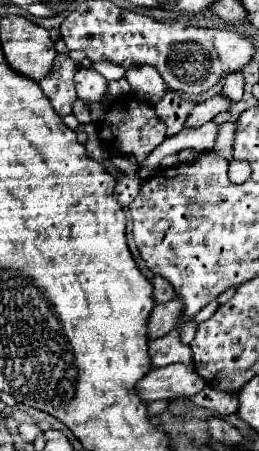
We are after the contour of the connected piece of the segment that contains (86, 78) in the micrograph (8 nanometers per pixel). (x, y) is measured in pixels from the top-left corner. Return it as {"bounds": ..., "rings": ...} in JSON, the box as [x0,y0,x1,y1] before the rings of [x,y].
{"bounds":[75,68,109,104],"rings":[[[79,68],[75,74],[75,86],[77,86],[77,98],[89,104],[89,102],[105,100],[109,82],[93,68],[89,68],[89,70]]]}

